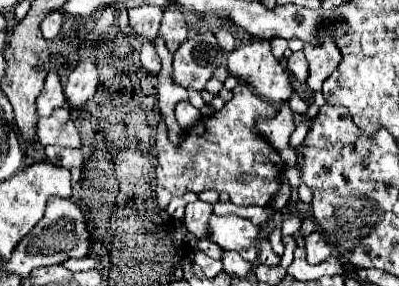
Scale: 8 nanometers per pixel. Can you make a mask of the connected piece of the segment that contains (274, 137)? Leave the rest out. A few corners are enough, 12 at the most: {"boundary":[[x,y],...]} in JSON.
{"boundary":[[285,103],[257,129],[277,151],[289,147],[295,113]]}

